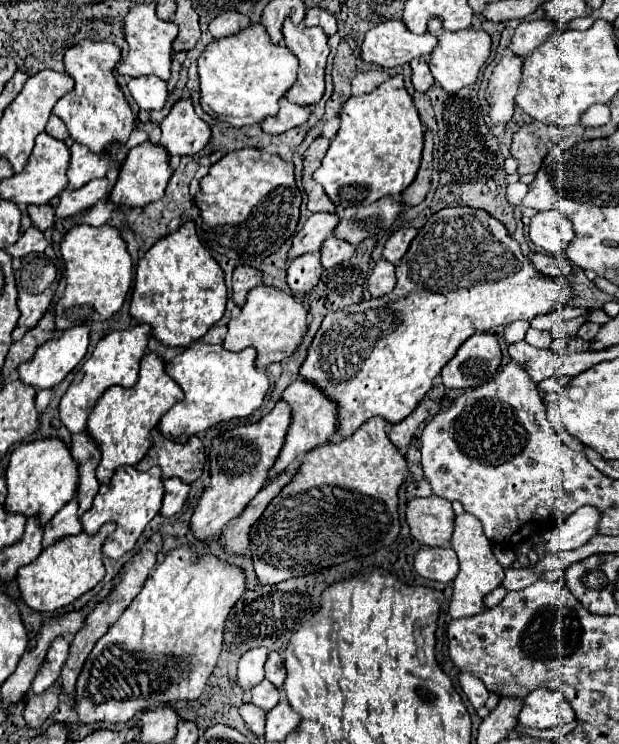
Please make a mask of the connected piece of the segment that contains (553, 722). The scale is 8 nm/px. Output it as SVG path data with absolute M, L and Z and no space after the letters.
M538 688L524 698L518 720L530 728L552 728L574 722L574 710L560 692Z

